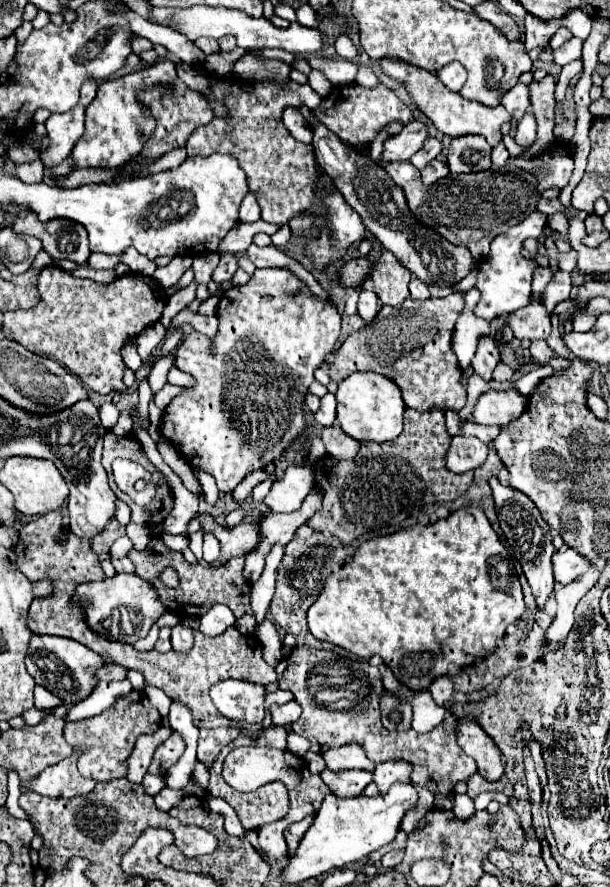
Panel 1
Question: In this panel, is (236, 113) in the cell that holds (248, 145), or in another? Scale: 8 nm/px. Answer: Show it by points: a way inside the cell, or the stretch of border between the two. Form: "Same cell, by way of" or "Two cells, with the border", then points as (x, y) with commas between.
Same cell, by way of (238, 129)

